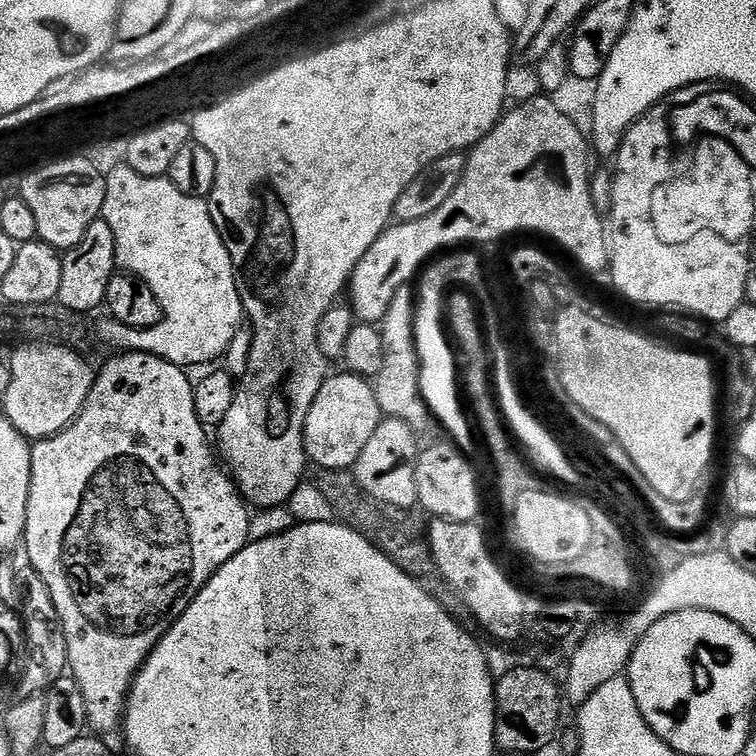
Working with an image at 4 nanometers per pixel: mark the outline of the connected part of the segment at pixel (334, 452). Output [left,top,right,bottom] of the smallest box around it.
[304,371,382,472]

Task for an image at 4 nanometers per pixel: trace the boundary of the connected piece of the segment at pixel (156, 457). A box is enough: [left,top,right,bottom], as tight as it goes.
[22,352,250,734]

